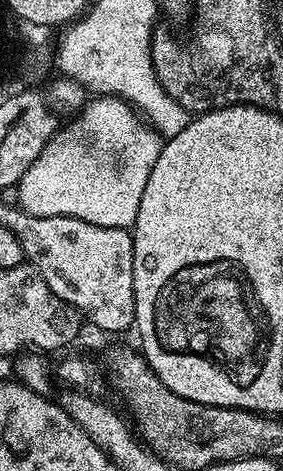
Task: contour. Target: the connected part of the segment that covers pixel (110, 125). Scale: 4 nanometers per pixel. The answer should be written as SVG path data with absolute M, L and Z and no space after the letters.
M107 95L93 96L85 104L84 108L75 114L74 119L67 122L67 125L57 129L53 137L46 143L42 155L38 155L38 159L34 159L34 163L30 163L30 167L22 175L22 179L18 183L19 208L25 209L30 215L38 215L39 217L62 215L63 217L82 219L86 223L94 223L98 227L118 227L119 229L131 230L132 226L136 224L138 203L142 203L142 191L146 191L146 179L150 179L150 171L154 171L154 163L158 163L158 155L162 148L160 134L127 101L122 100L120 97L109 97Z

